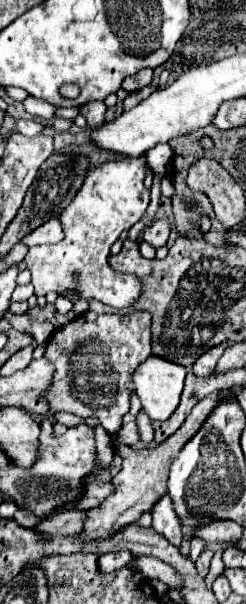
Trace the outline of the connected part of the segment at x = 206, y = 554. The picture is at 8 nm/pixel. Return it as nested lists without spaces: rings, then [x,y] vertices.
[[[206,548],[206,550],[200,554],[200,558],[196,560],[196,570],[198,570],[198,576],[200,576],[200,578],[204,578],[204,576],[208,574],[208,568],[210,568],[210,558],[212,558],[212,554],[214,554],[214,552]]]

